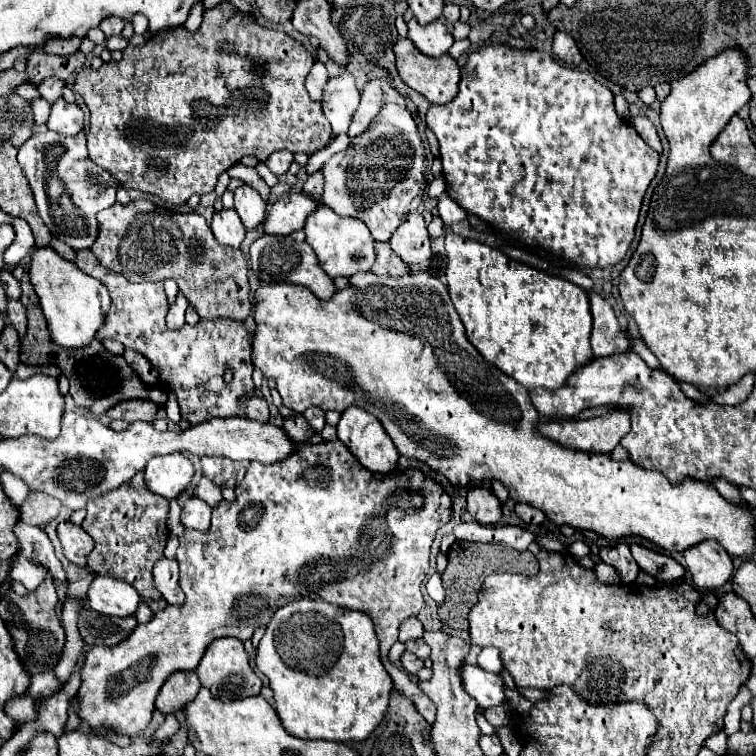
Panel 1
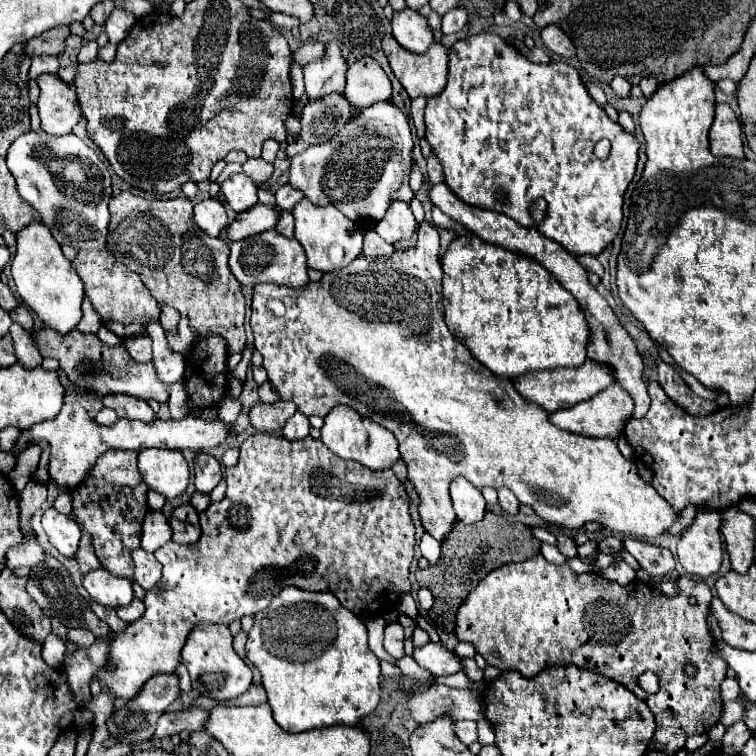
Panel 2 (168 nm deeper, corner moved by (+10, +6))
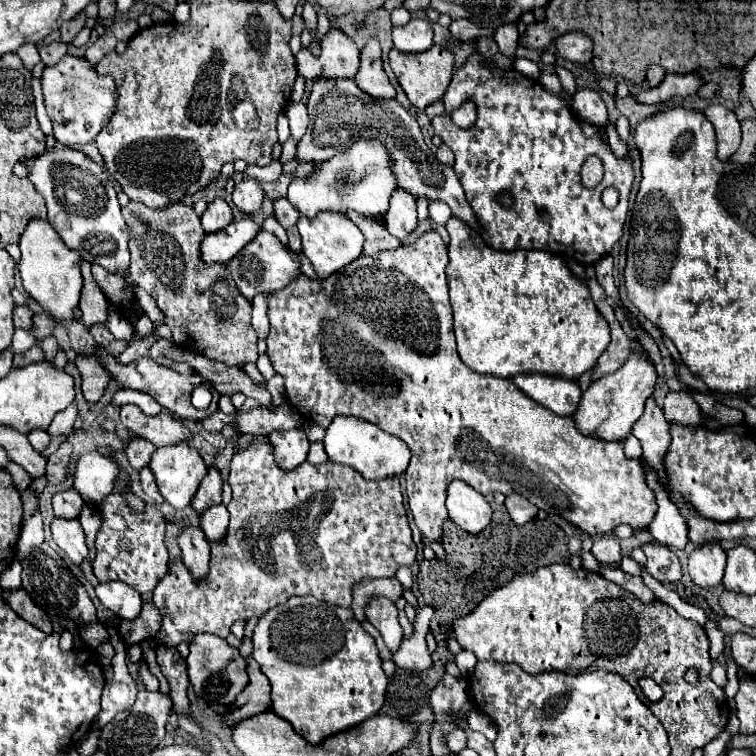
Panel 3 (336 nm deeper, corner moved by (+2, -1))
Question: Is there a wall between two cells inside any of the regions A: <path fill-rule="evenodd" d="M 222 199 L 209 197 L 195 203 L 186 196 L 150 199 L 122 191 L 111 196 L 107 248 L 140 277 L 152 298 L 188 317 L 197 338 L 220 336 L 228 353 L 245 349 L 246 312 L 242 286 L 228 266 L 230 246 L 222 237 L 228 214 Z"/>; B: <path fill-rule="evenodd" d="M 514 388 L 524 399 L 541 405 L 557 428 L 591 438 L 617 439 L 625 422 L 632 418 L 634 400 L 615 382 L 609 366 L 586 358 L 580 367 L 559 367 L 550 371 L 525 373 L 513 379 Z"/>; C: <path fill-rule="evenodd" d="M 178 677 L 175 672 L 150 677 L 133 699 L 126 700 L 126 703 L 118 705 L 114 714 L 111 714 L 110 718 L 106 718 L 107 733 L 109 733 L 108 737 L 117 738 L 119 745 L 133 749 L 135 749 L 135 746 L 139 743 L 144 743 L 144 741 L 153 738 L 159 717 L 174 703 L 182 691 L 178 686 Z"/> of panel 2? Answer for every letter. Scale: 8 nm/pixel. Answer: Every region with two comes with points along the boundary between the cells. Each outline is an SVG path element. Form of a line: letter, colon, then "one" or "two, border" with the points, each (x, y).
A: two, border (194, 202), (192, 207), (193, 220), (208, 235), (212, 237), (221, 236)
B: two, border (615, 382), (579, 403), (570, 407), (559, 408), (549, 414)
C: one

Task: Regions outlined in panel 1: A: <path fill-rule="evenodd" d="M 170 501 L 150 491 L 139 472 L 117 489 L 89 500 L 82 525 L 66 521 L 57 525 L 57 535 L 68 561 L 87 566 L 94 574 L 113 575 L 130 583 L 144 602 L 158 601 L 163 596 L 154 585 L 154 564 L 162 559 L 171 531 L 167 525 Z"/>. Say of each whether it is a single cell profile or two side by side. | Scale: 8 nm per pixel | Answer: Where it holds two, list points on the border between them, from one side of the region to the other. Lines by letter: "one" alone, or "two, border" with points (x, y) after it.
A: two, border (81, 525), (93, 540), (93, 546), (86, 557), (87, 565)

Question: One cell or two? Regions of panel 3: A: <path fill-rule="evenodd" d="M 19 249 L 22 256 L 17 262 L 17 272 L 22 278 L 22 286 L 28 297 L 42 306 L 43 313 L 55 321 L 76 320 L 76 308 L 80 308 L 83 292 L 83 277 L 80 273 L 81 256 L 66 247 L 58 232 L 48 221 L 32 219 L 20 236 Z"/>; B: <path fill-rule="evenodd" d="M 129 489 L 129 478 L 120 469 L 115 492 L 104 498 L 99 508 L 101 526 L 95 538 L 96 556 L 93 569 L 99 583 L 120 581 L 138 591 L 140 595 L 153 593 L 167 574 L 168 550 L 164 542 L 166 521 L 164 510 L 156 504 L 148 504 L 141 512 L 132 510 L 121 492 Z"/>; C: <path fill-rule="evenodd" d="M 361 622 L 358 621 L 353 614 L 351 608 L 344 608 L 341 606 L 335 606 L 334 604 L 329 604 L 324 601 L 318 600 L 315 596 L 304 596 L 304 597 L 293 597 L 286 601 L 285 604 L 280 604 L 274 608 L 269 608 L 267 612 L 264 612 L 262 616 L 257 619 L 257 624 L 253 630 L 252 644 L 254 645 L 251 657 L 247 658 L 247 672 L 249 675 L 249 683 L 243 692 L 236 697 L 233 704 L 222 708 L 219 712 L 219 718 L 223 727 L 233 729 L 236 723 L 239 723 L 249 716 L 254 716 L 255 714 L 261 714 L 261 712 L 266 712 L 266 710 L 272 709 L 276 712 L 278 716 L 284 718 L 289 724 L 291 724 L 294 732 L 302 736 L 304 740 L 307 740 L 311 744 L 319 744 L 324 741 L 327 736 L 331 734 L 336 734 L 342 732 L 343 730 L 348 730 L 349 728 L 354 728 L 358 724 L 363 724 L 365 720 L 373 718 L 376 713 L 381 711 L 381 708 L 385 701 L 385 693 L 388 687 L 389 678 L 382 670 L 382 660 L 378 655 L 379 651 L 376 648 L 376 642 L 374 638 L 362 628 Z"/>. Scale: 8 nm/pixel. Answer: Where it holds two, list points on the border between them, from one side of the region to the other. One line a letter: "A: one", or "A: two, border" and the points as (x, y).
A: one
B: one
C: two, border (251, 656), (268, 681), (271, 708)

